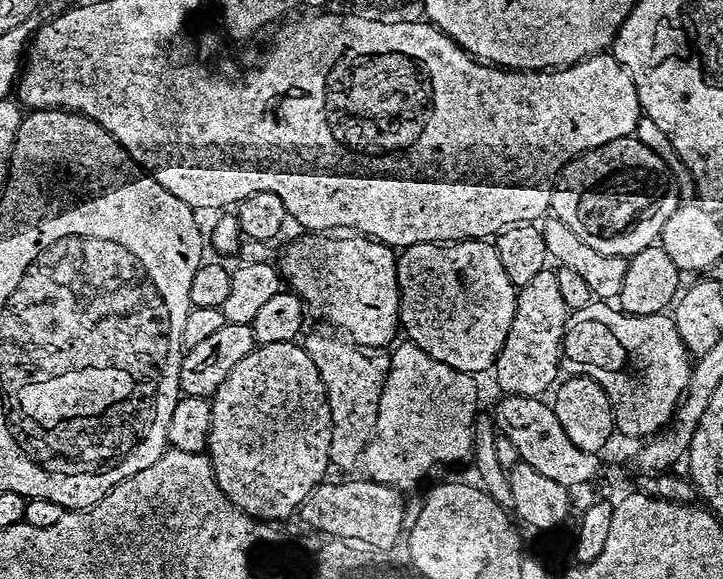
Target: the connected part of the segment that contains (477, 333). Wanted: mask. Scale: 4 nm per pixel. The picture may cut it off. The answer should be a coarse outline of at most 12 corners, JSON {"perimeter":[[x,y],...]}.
{"perimeter":[[484,238],[415,244],[396,262],[399,327],[479,374],[516,285]]}

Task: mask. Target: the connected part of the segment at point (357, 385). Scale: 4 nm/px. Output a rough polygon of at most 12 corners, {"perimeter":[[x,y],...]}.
{"perimeter":[[305,335],[330,402],[331,467],[361,463],[391,366],[383,348]]}

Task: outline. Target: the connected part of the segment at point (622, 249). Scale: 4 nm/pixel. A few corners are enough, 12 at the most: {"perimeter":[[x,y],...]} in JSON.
{"perimeter":[[623,136],[576,156],[550,212],[586,246],[659,241],[673,173]]}

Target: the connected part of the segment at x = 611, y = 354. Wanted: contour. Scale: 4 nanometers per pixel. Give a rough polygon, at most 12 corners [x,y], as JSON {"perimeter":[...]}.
{"perimeter":[[571,309],[562,368],[615,431],[655,436],[693,361],[671,315]]}

